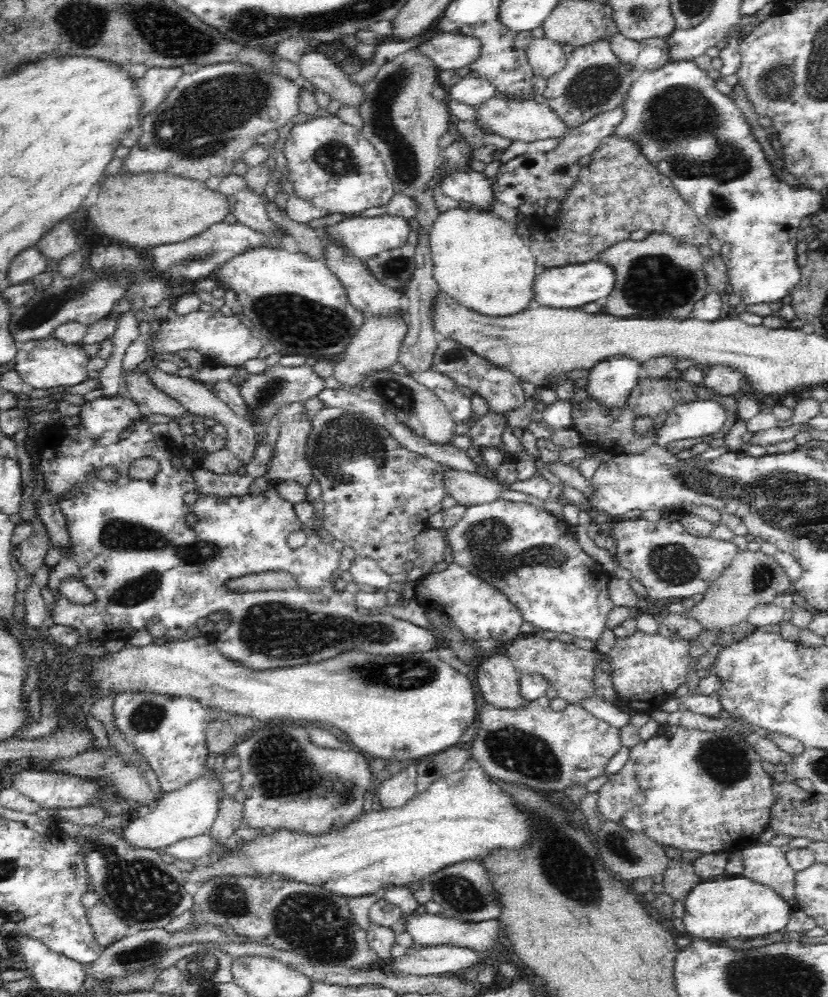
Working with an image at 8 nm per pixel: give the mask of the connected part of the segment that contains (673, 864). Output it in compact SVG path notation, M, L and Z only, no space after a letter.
M678 850L678 854L674 858L670 858L668 862L668 868L664 872L664 886L666 886L666 892L670 896L674 896L676 900L684 900L686 894L690 892L692 886L700 884L702 878L698 876L696 872L696 862L690 862L690 860L684 860L682 858L682 852L684 850Z

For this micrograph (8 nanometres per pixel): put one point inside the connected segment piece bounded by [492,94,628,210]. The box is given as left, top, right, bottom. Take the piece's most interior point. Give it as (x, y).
(540, 176)

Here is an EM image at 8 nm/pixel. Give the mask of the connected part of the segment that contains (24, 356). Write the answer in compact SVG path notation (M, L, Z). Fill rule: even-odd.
M52 336L52 338L42 338L42 340L28 340L20 344L18 348L20 348L18 356L14 358L16 370L20 372L24 382L28 382L28 386L32 388L40 388L40 390L52 390L58 386L68 388L90 378L90 372L86 366L92 358L88 358L88 354L78 344L66 344Z

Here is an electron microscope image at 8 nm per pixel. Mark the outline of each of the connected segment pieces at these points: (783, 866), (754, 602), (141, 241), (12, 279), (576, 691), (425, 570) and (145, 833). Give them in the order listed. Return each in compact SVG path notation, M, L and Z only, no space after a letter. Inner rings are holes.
M752 844L742 852L744 876L760 886L768 886L784 900L796 900L796 870L790 866L786 850L780 844Z
M744 550L738 552L736 558L730 562L730 566L722 572L718 580L710 584L710 590L698 598L696 606L686 614L688 618L694 618L696 622L702 622L706 630L718 630L718 628L732 628L746 620L750 610L762 604L774 604L774 600L780 594L792 592L792 578L786 574L786 568L776 562L774 556L764 554L760 550Z
M140 174L140 176L110 176L102 186L98 194L98 202L90 208L90 220L96 224L106 236L122 240L132 246L162 246L162 244L180 244L188 238L198 238L206 230L218 226L224 222L224 218L230 214L230 200L220 190L208 188L204 182L194 178L182 178L172 174Z
M32 244L28 248L24 248L22 252L16 254L16 258L10 264L10 274L8 274L8 286L16 286L16 284L24 284L30 278L38 276L40 272L48 270L48 258L46 254L40 250L38 244Z
M542 632L536 634L524 634L524 638L516 638L514 642L506 644L506 658L512 660L512 664L522 674L540 672L550 680L550 686L558 690L558 696L568 700L570 704L578 704L584 696L594 694L592 674L594 674L594 654L590 650L582 650L572 644L564 644L558 638L556 640L544 640Z
M424 530L418 534L414 550L420 554L420 558L424 560L422 568L414 568L408 572L412 582L418 582L420 578L432 574L432 566L434 562L442 562L444 560L444 550L446 550L446 534L444 530Z
M206 768L202 774L198 774L198 776L196 776L194 780L190 780L190 782L182 784L180 788L160 792L158 798L150 804L148 816L136 818L126 830L122 830L122 834L124 834L132 844L136 844L136 846L140 846L140 848L152 848L152 850L160 850L160 852L164 850L164 846L168 846L168 844L172 844L172 842L178 842L178 840L182 840L182 838L194 838L194 836L210 834L210 828L212 828L212 824L214 824L214 820L216 820L216 816L218 816L218 812L220 812L220 796L226 794L226 792L224 792L224 772L226 772L226 768L224 768L222 772L216 772L214 768Z

